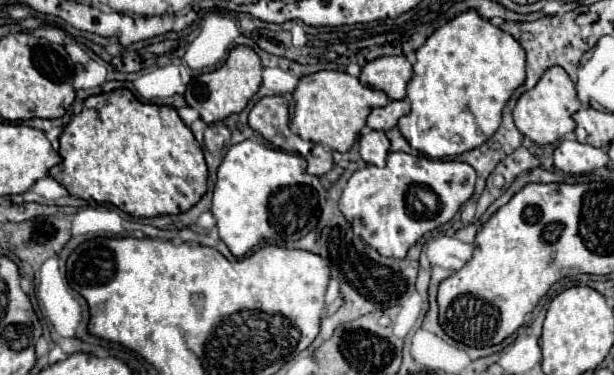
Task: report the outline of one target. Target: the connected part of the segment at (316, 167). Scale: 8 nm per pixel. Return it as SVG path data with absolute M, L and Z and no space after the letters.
M314 145L314 149L310 151L310 159L308 159L308 173L310 175L324 175L334 167L332 161L332 153L328 149L324 149L322 145Z

